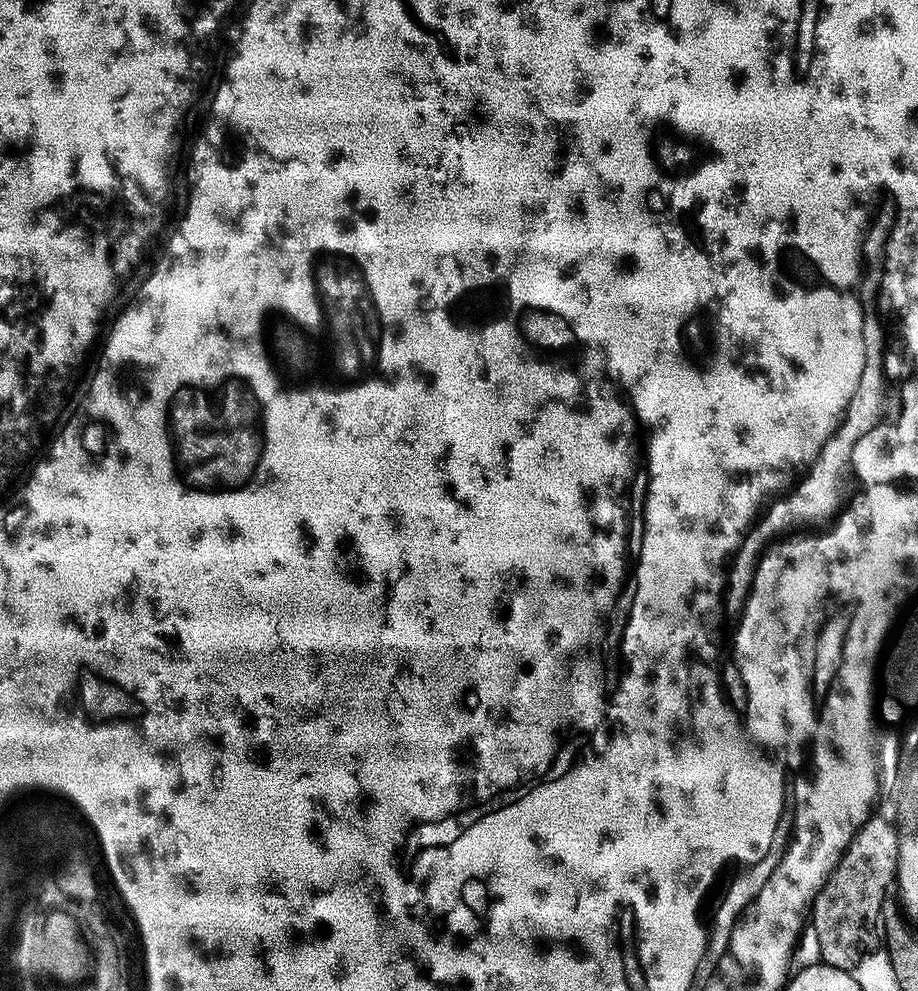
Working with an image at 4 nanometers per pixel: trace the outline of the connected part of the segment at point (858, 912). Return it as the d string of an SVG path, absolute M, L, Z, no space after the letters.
M873 814L856 831L840 855L828 881L810 905L810 928L816 931L819 959L825 964L852 972L865 951L864 939L881 919L888 887L893 887L898 862L897 825L891 819Z

